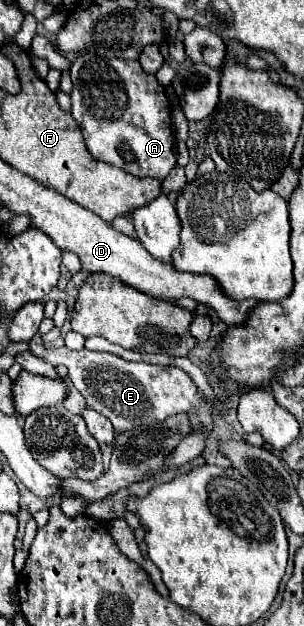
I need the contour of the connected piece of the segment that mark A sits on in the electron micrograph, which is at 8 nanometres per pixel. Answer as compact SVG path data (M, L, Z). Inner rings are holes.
M86 52L78 56L72 62L70 68L72 76L72 116L82 128L86 146L94 158L104 160L112 166L118 166L126 170L132 176L138 178L156 178L164 180L168 172L176 166L176 136L172 132L172 122L170 122L170 100L166 96L164 86L158 84L156 76L146 74L140 66L138 60L116 60L116 58L104 58L94 52Z

